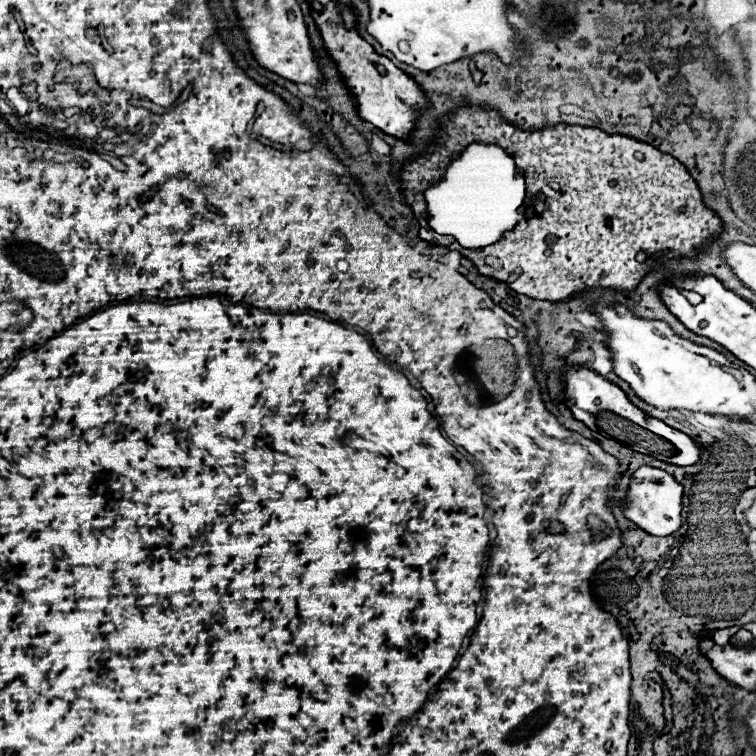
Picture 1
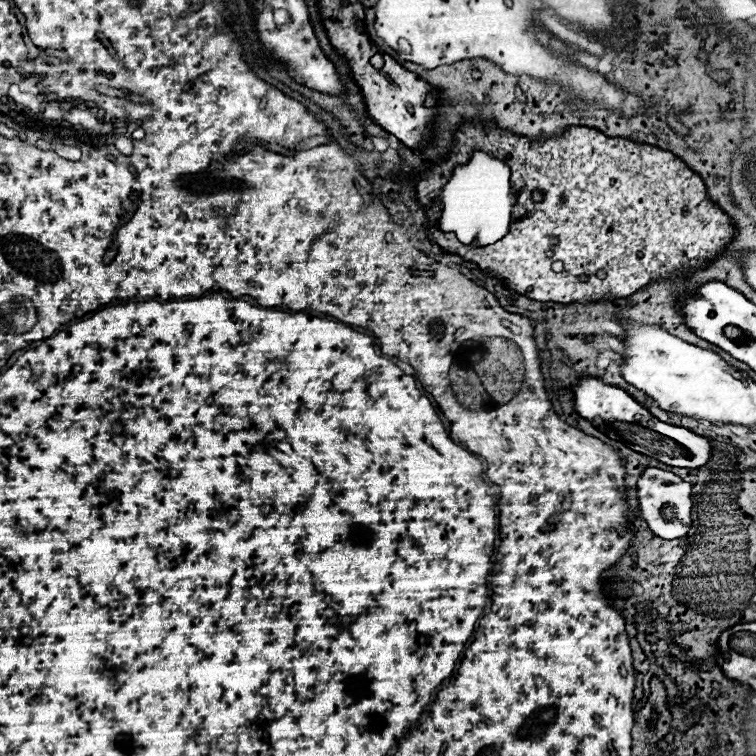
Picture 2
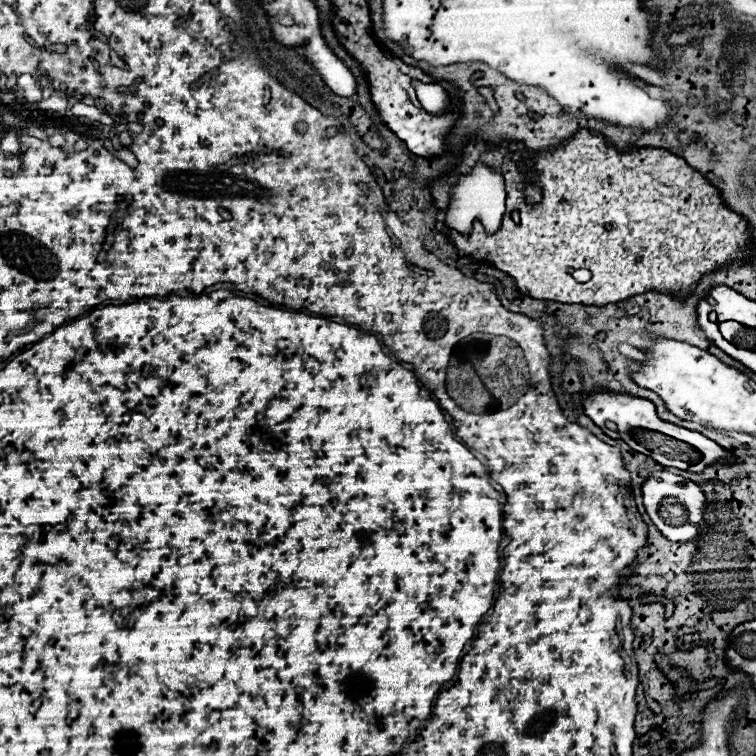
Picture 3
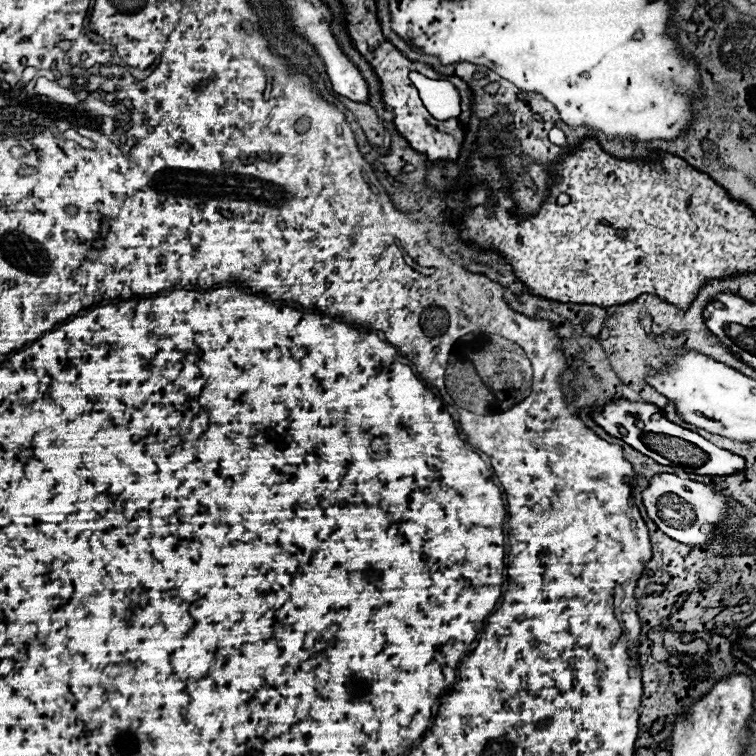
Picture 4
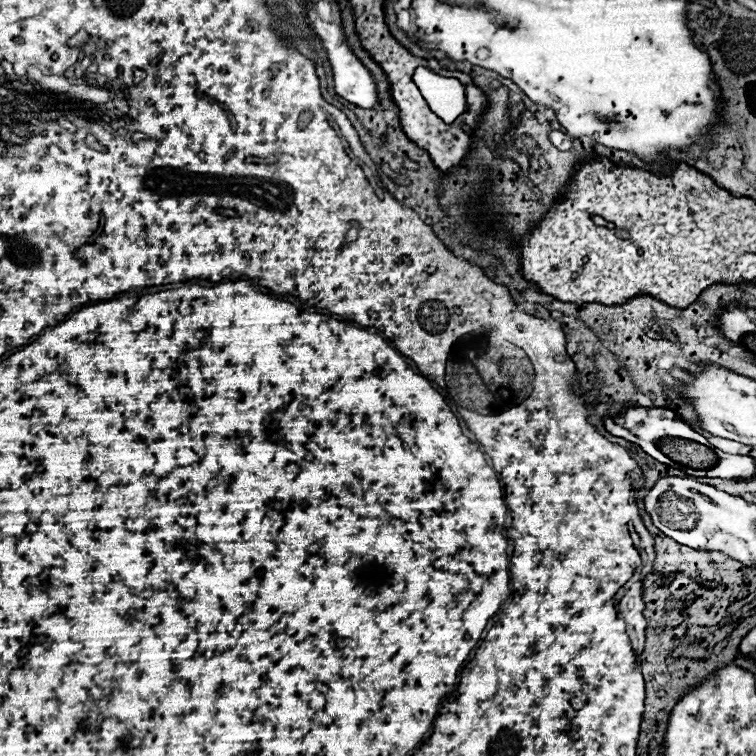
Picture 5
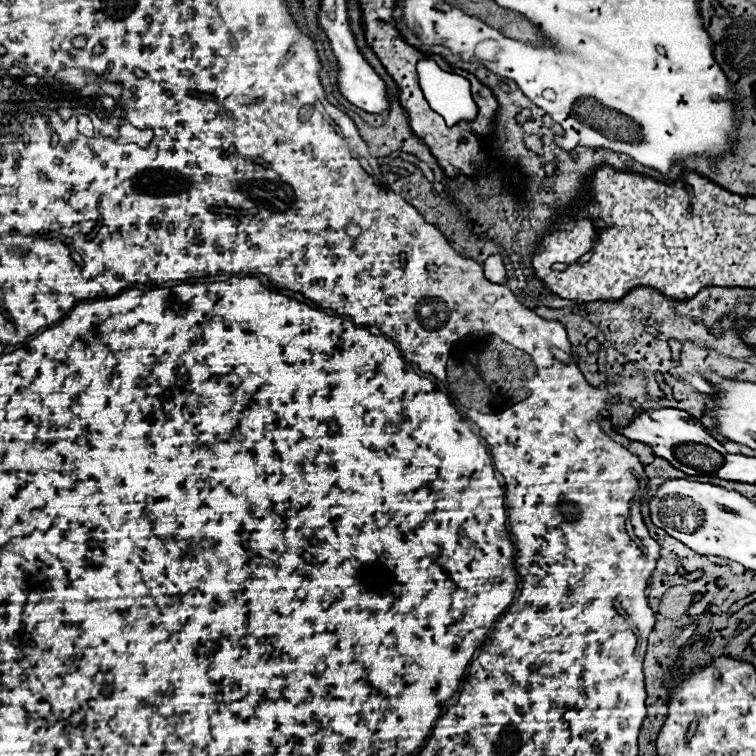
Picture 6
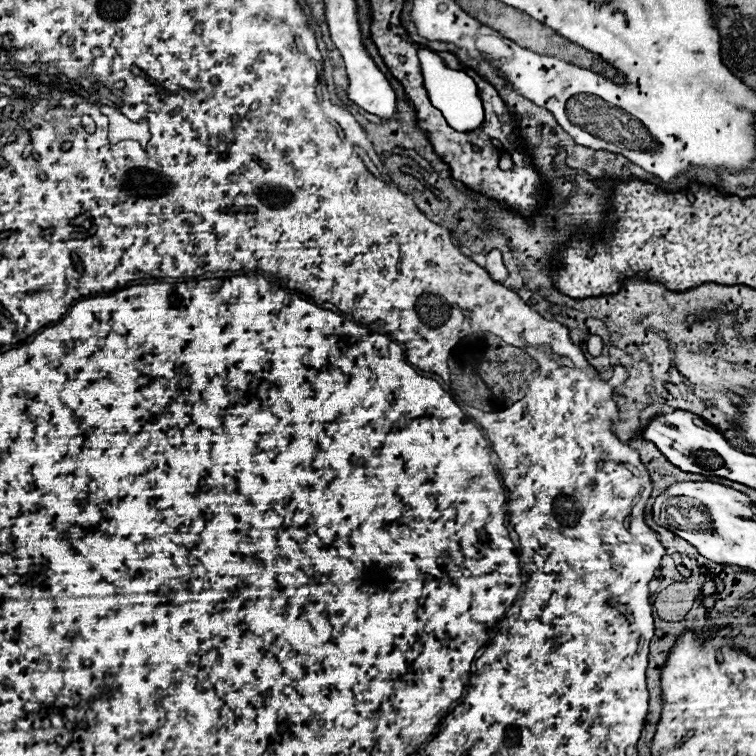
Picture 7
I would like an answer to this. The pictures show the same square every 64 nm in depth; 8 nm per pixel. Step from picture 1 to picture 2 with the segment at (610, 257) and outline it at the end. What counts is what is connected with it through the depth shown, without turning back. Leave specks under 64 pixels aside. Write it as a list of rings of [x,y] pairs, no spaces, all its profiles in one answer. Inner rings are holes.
[[[464,124],[458,130],[456,146],[450,158],[416,178],[418,198],[424,208],[432,206],[428,194],[438,192],[438,186],[448,182],[448,174],[452,174],[454,166],[462,166],[470,160],[474,150],[482,150],[490,156],[502,160],[514,160],[514,182],[512,188],[518,192],[542,190],[550,192],[558,188],[558,218],[534,208],[520,222],[510,224],[510,232],[494,244],[488,246],[464,246],[454,232],[428,232],[428,236],[446,248],[452,254],[458,254],[478,268],[500,276],[504,280],[512,278],[512,288],[532,300],[540,302],[598,302],[602,298],[626,298],[634,292],[642,290],[646,284],[674,278],[688,278],[698,270],[708,268],[712,260],[716,260],[724,248],[736,236],[734,220],[720,210],[720,206],[708,198],[708,190],[704,180],[694,174],[680,158],[676,158],[668,150],[660,150],[650,144],[636,144],[622,138],[608,138],[600,130],[586,126],[572,126],[560,138],[532,142],[524,136],[516,136],[508,130],[498,130],[496,124]],[[588,274],[588,282],[580,282],[578,276]]]

